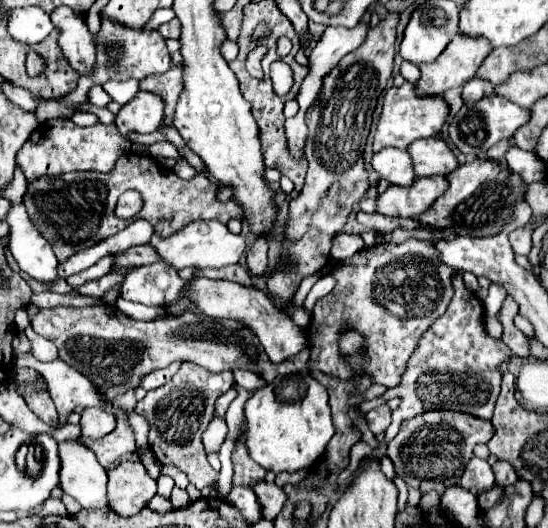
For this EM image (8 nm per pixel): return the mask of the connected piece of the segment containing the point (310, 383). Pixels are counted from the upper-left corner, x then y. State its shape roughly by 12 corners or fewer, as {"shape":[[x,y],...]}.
{"shape":[[309,372],[245,404],[251,460],[275,474],[313,466],[335,432]]}

